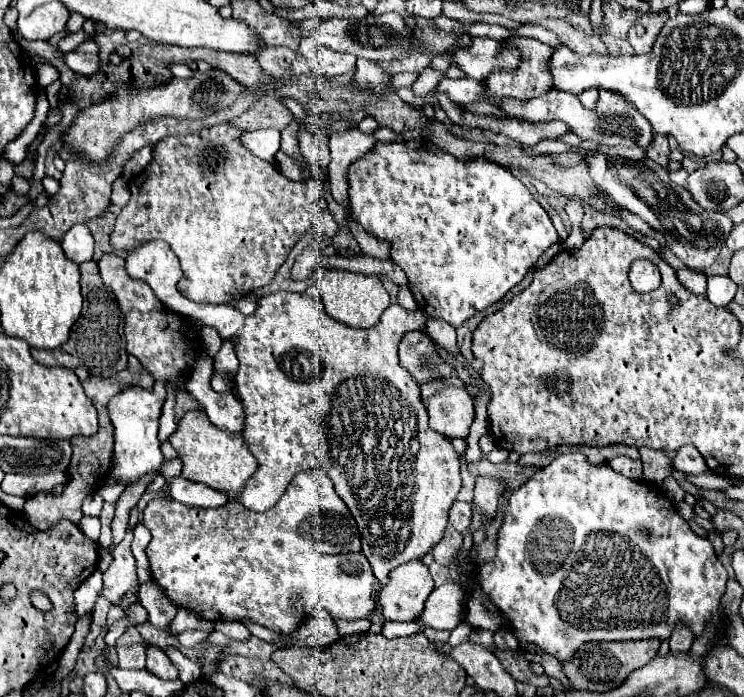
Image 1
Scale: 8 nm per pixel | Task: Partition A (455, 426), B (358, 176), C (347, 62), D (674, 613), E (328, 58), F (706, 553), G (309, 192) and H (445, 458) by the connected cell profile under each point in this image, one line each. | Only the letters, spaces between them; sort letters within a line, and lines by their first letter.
A
B
C E
D F
G
H

